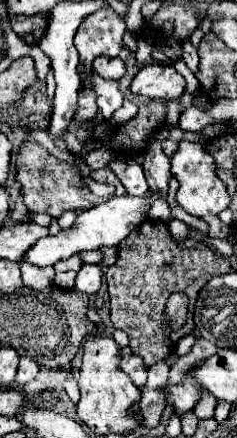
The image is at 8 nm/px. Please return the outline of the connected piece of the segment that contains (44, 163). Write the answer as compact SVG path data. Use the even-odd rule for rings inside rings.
M23 143L21 149L17 151L17 183L21 185L21 195L23 195L23 201L29 209L29 213L49 213L51 217L61 217L65 211L85 211L93 205L99 203L99 197L95 197L87 187L85 183L81 181L81 175L91 175L93 179L101 181L101 183L111 183L115 187L115 195L125 195L125 187L121 185L121 181L113 175L113 171L109 167L103 167L103 169L97 169L97 171L91 171L85 163L83 163L83 173L65 163L65 161L57 161L47 149L35 145L35 143Z

